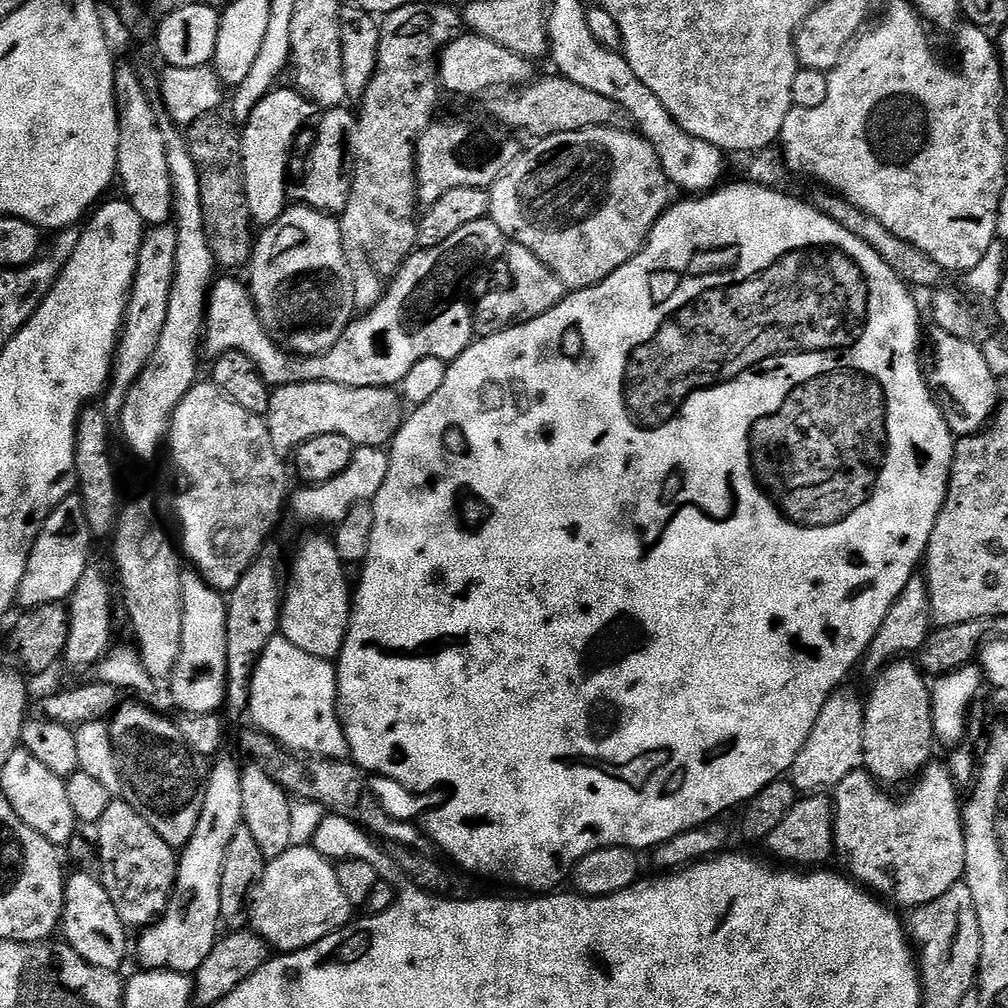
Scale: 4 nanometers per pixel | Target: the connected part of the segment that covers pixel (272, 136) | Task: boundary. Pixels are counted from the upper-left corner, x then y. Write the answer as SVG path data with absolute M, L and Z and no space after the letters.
M280 86L268 92L266 98L262 98L262 102L258 102L258 106L254 106L247 124L243 125L240 153L242 154L242 170L244 171L244 197L252 219L257 225L272 224L284 212L286 207L284 199L290 196L290 188L288 192L288 151L291 150L296 135L303 130L304 123L308 119L310 119L309 121L313 119L312 111L314 111L314 105L303 92L292 86L289 88Z

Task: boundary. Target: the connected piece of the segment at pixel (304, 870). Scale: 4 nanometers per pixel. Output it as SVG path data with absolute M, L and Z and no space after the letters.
M312 846L290 847L286 854L278 854L278 858L267 861L260 883L256 885L250 897L251 927L268 943L269 949L280 954L314 946L322 938L349 923L354 916L352 912L354 906L348 901L341 884L338 883L336 864Z

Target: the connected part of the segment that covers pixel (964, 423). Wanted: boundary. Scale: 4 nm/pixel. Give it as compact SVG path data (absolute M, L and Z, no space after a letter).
M935 326L929 329L922 340L924 380L932 389L932 396L950 431L957 437L975 436L988 427L1001 403L1000 388L996 385L998 377L990 370L986 358L982 358L979 343L954 338L954 334L946 334L946 330Z

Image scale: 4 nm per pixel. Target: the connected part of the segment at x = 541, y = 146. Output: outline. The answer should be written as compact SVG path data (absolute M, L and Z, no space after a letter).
M623 127L587 128L577 132L563 132L557 136L537 139L533 143L536 145L529 152L528 149L521 151L520 157L508 167L507 172L490 189L492 194L491 220L503 230L505 237L511 243L526 246L526 250L533 252L564 283L565 289L592 288L595 284L601 284L603 280L610 278L610 274L614 274L614 270L626 266L626 262L630 262L630 258L634 258L642 251L648 240L648 235L652 232L652 227L656 225L663 212L670 207L668 175L662 170L662 162L654 150L654 146L650 146L650 142L635 131L632 131L633 133L624 131L628 130Z

